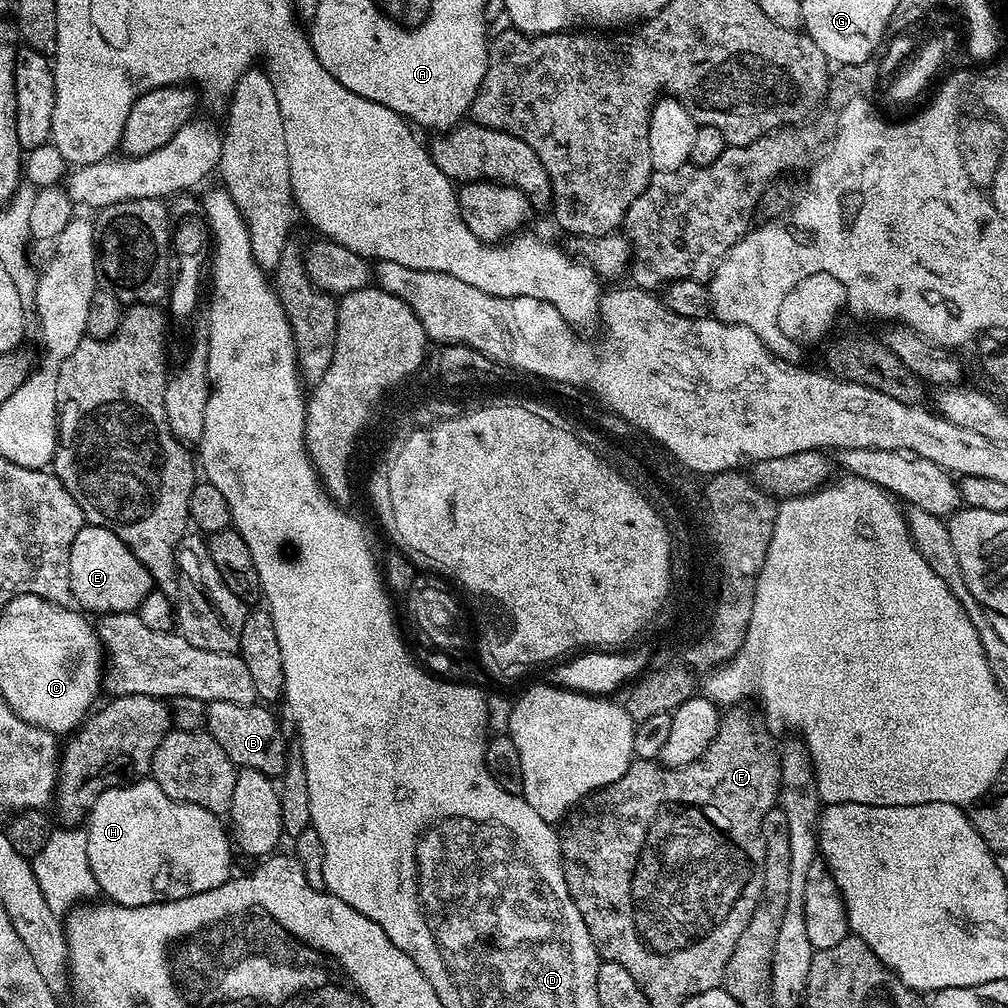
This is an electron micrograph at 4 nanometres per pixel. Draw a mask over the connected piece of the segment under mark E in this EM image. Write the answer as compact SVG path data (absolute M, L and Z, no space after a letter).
M85 523L70 546L70 586L72 599L85 613L136 612L146 594L154 591L152 575L110 530Z

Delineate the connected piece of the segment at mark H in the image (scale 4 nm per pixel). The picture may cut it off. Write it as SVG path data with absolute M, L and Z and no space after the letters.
M151 778L106 789L86 817L86 852L99 891L111 903L133 908L222 886L234 872L234 844L220 820L205 808L171 800Z

